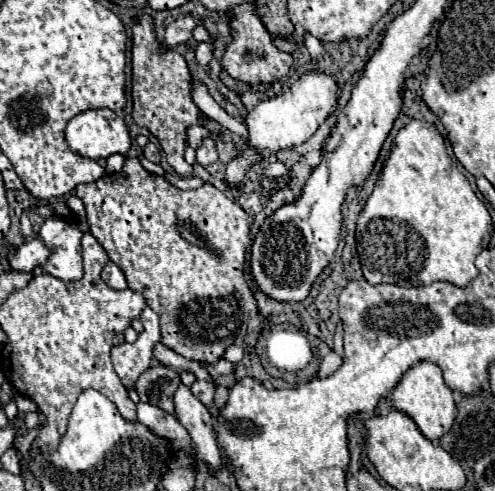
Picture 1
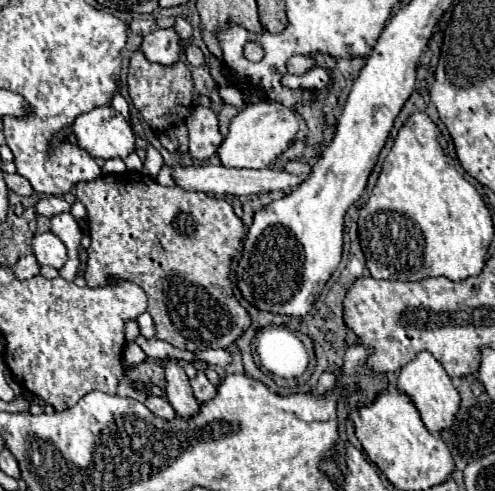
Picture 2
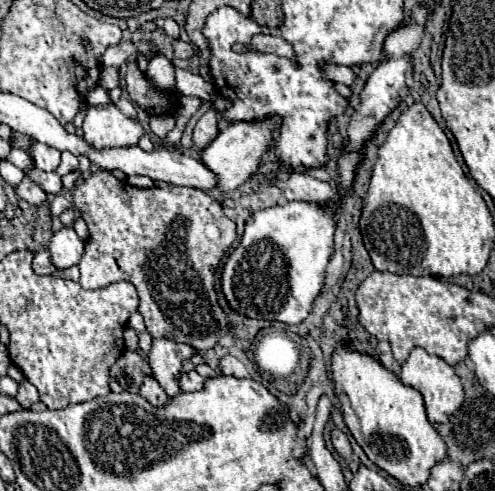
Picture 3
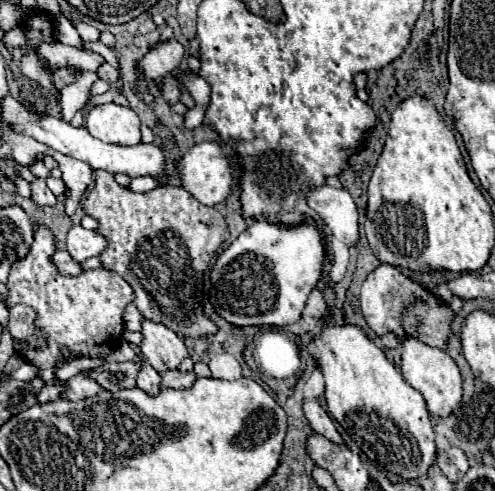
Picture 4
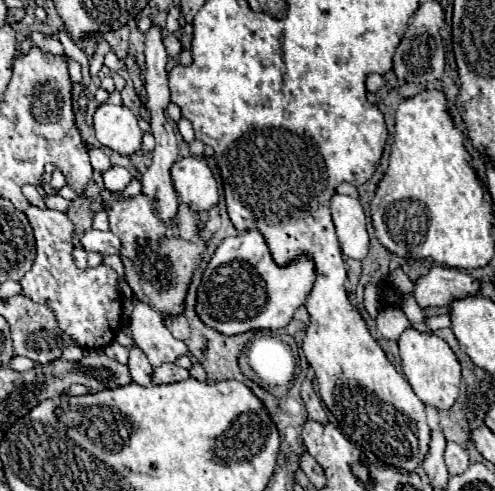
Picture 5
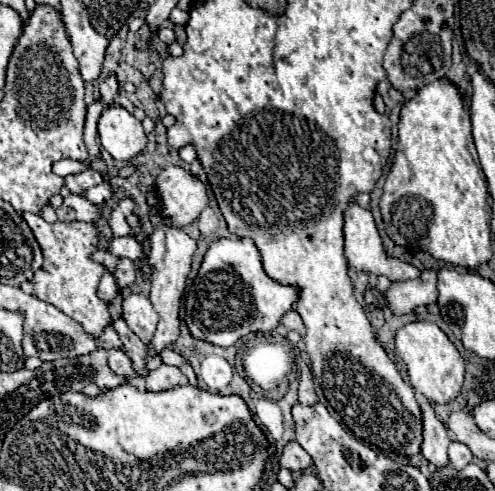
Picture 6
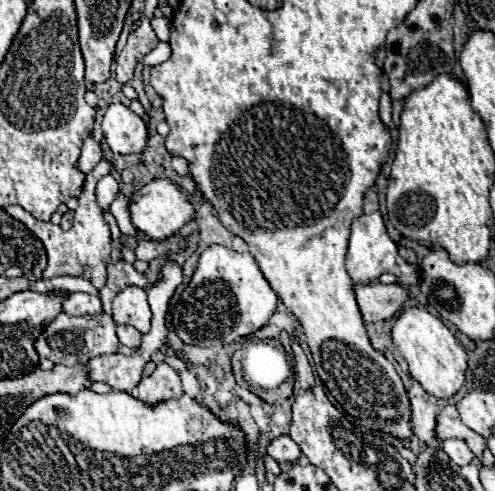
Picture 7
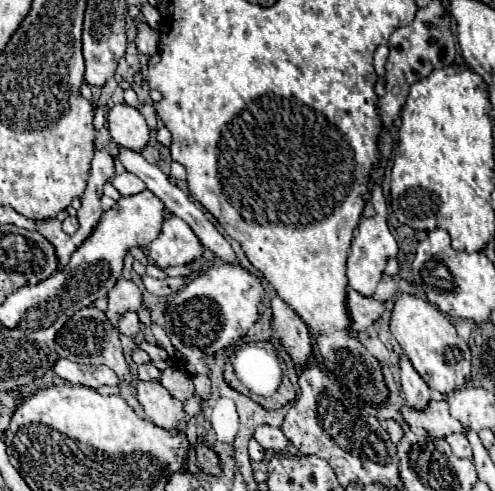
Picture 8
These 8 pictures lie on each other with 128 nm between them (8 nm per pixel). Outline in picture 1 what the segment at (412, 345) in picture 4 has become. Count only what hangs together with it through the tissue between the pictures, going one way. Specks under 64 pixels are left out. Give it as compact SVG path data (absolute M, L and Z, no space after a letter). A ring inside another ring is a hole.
M422 360L404 372L402 380L396 384L392 392L392 404L394 408L406 412L428 440L442 438L456 420L456 404L452 390L446 386L440 366L430 360Z

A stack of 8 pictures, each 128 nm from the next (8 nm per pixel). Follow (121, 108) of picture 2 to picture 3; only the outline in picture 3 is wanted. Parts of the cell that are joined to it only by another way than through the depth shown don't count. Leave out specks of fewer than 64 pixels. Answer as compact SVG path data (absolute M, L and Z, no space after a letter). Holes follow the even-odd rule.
M96 86L86 95L86 102L92 106L111 103L107 90Z

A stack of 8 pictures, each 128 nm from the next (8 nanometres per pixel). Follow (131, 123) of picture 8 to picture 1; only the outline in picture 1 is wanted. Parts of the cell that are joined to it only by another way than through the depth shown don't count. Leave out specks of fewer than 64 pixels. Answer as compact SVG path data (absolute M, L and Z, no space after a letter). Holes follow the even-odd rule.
M86 110L76 114L66 126L66 140L70 148L86 158L98 160L112 154L128 154L132 146L130 132L112 110Z

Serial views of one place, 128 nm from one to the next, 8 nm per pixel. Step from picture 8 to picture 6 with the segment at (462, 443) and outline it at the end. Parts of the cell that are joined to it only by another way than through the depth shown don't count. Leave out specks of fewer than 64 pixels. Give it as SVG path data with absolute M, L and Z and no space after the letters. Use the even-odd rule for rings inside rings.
M450 442L450 448L448 448L448 458L450 458L450 464L456 468L456 470L462 470L466 464L472 462L472 452L466 444L462 442Z

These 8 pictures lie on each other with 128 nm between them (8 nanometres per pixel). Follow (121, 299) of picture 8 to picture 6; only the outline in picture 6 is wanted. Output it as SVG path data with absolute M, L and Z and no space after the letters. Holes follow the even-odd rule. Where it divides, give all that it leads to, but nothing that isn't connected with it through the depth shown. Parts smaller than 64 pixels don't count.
M126 294L122 300L122 318L128 324L128 328L144 342L152 338L156 324L158 324L158 314L150 304L150 298L144 294Z

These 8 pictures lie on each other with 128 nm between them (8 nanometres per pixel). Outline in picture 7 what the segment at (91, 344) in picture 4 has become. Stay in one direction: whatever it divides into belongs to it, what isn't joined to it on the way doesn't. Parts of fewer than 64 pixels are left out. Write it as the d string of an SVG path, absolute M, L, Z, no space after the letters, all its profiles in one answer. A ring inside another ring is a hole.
M100 160L92 172L86 174L86 182L84 182L84 192L78 198L78 208L74 212L74 226L64 232L60 226L52 224L52 222L42 222L36 220L32 214L24 212L24 208L20 206L4 206L4 210L20 220L24 226L28 226L44 244L46 252L48 252L48 266L44 270L44 278L54 278L54 276L86 276L94 286L104 286L106 284L106 262L110 262L110 228L104 220L102 208L96 204L96 184L102 176L110 174L110 162ZM74 292L64 302L64 312L76 314L76 316L80 316L80 314L100 314L102 312L102 304L100 304L98 296L88 296L88 294Z

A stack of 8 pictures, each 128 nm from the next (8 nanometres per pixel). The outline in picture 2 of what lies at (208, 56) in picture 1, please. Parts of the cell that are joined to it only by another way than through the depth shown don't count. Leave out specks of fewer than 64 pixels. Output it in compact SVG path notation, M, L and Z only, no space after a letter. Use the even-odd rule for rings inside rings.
M190 44L190 46L186 48L186 58L188 58L188 62L190 62L192 66L202 66L202 64L204 64L204 54L202 54L202 50L200 50L198 46L194 46L194 44Z

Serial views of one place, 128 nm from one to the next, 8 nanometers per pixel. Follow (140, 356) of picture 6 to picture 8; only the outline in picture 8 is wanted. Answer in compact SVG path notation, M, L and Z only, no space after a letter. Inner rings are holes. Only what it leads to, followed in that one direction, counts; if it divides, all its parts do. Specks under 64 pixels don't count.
M126 312L122 318L120 318L120 322L118 322L118 330L122 332L122 334L126 334L126 336L138 336L138 332L140 332L140 320L138 320L138 314L136 312Z

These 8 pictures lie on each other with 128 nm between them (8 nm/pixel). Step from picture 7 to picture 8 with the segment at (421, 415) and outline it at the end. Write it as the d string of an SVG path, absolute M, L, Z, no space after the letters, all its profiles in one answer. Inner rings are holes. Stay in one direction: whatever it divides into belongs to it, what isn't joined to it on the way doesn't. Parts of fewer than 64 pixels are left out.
M406 354L400 356L400 384L402 384L402 392L406 396L408 406L424 408L424 404L428 404L430 388L422 380L422 376L414 370L414 366Z

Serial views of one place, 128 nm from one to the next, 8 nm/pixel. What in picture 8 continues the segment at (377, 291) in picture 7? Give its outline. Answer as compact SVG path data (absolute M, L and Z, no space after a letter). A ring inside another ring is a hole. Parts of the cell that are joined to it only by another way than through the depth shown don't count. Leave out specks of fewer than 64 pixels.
M352 288L346 290L346 304L348 304L348 314L350 314L350 332L366 330L384 310L384 302L368 300Z

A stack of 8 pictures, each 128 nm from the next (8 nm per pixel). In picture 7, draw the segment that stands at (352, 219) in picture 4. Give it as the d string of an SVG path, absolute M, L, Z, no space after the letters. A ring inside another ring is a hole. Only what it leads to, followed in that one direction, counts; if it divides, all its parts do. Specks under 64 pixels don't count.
M380 212L362 214L360 218L354 220L352 234L350 234L350 246L348 246L348 254L346 254L346 270L354 284L370 284L380 274L386 272L394 274L397 282L409 285L418 284L418 266L412 266L398 254L396 244L392 242L392 238L386 232Z

